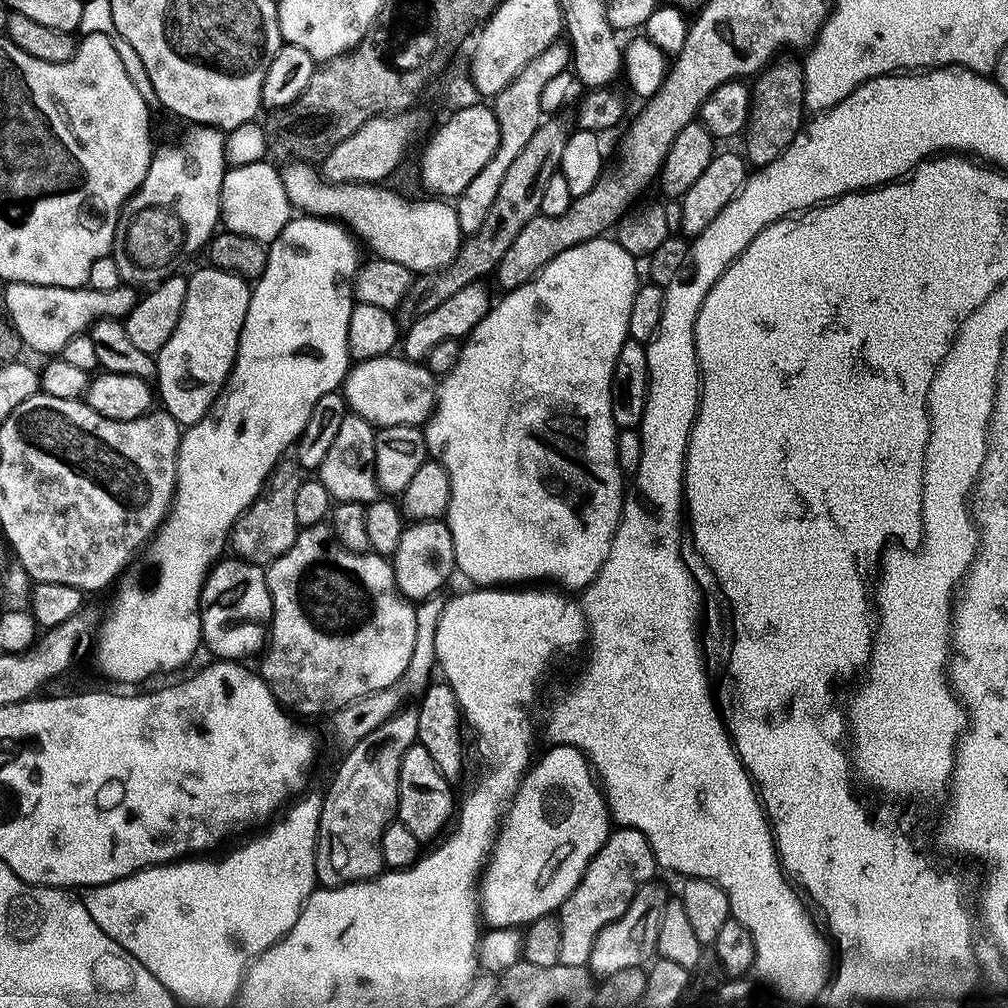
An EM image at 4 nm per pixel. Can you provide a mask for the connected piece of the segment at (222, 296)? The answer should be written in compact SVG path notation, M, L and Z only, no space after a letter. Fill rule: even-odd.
M205 266L201 272L191 273L182 322L178 322L174 338L166 342L166 350L158 357L158 400L164 403L163 411L169 412L181 426L202 422L227 386L238 358L252 290L249 281L220 268Z

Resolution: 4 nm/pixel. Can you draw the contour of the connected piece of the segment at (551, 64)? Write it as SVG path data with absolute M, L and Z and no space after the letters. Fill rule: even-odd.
M564 42L556 43L518 73L516 80L510 82L502 90L500 96L494 100L496 117L500 127L498 152L494 154L490 166L486 166L486 170L482 170L482 174L478 174L478 178L474 178L474 182L470 182L470 186L466 186L466 190L454 204L465 237L472 236L478 230L482 230L486 218L490 218L490 210L494 207L494 202L498 202L498 190L502 190L510 166L514 166L518 154L522 154L522 150L526 150L530 138L534 138L534 134L540 129L542 93L546 90L546 86L550 86L550 82L554 82L554 78L558 78L558 74L569 71L573 64L574 53L571 47Z

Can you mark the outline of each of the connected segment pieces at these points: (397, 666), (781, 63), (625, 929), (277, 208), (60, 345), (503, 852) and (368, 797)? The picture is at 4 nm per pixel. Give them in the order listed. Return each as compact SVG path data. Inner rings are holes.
M321 526L303 529L296 539L296 545L286 554L282 554L282 558L278 558L273 564L267 565L266 571L270 594L274 602L274 614L270 625L270 639L266 645L266 651L259 661L261 664L260 668L258 667L258 672L259 675L264 677L268 689L275 694L276 701L283 704L285 709L291 710L297 717L324 715L327 717L329 714L336 713L341 708L349 707L352 703L356 703L368 695L384 691L387 688L395 688L403 681L411 664L411 659L414 658L416 643L418 642L417 609L405 600L404 595L400 593L400 587L396 584L395 567L385 557L365 554L360 550L349 550L340 543L331 527Z
M777 59L760 73L752 93L752 113L748 119L746 137L748 141L742 149L749 165L759 170L768 168L789 146L796 141L806 123L806 82L804 64L796 60Z
M656 882L647 884L636 895L630 910L626 910L623 918L606 926L606 930L598 934L598 942L594 942L594 950L590 954L590 972L593 977L601 976L601 981L606 982L614 974L622 974L622 970L644 968L657 955L662 918L670 899L669 893L664 893L658 885Z
M261 162L252 165L231 167L224 174L222 198L220 199L220 218L223 227L242 238L254 238L254 242L265 246L271 246L280 237L282 230L286 230L288 223L294 219L294 209L290 198L287 197L281 169L276 169L268 163Z
M8 284L4 292L7 319L21 336L25 349L33 348L44 358L56 358L76 336L83 336L98 320L123 321L138 301L137 289L121 286L112 292L95 292L92 288L43 288L33 284Z
M565 744L549 749L541 760L539 757L533 763L511 808L508 809L478 888L482 920L492 930L523 929L535 920L559 913L574 894L574 890L578 890L590 862L599 854L602 846L606 846L614 831L606 793L598 783L588 757L577 748Z
M405 707L399 711L396 716L390 718L385 725L379 726L374 733L362 738L362 742L358 746L354 746L346 752L344 761L340 764L340 769L336 772L336 777L332 780L332 785L328 788L328 793L323 793L322 799L322 818L320 819L320 829L318 830L318 842L316 843L316 879L320 888L344 888L348 884L365 884L368 880L375 880L377 876L385 871L384 855L382 854L382 838L386 834L386 830L397 819L398 816L398 782L402 768L402 758L406 754L406 750L410 750L419 738L419 714L415 707Z

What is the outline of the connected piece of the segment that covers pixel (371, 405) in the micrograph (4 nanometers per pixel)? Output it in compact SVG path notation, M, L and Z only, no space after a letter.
M399 355L379 356L357 363L344 382L342 396L348 399L353 413L383 430L394 426L418 428L427 425L436 411L438 377L428 366L409 363Z

